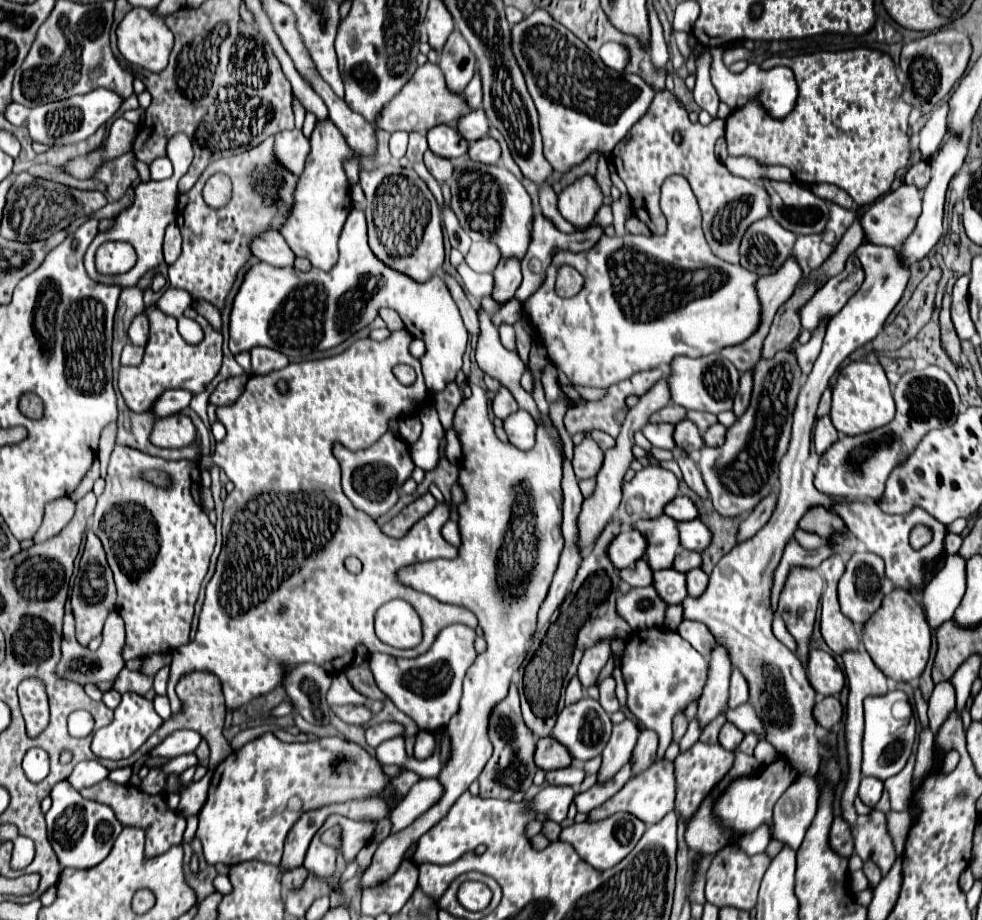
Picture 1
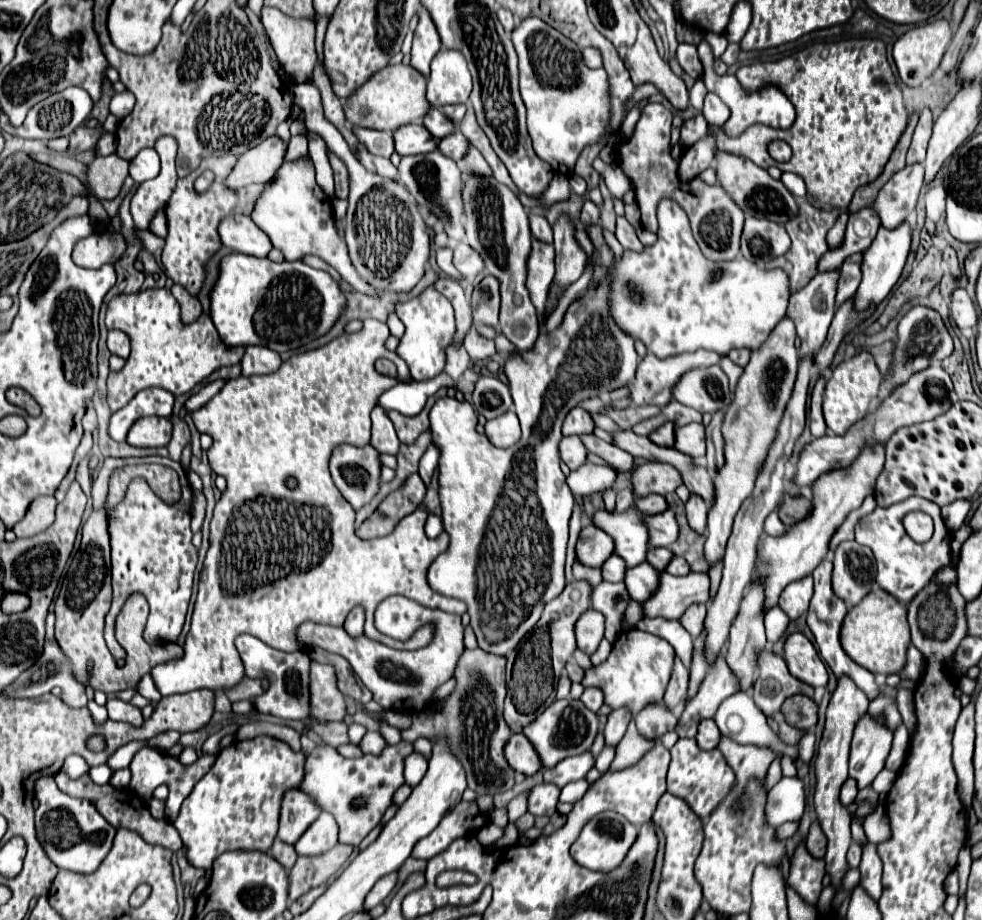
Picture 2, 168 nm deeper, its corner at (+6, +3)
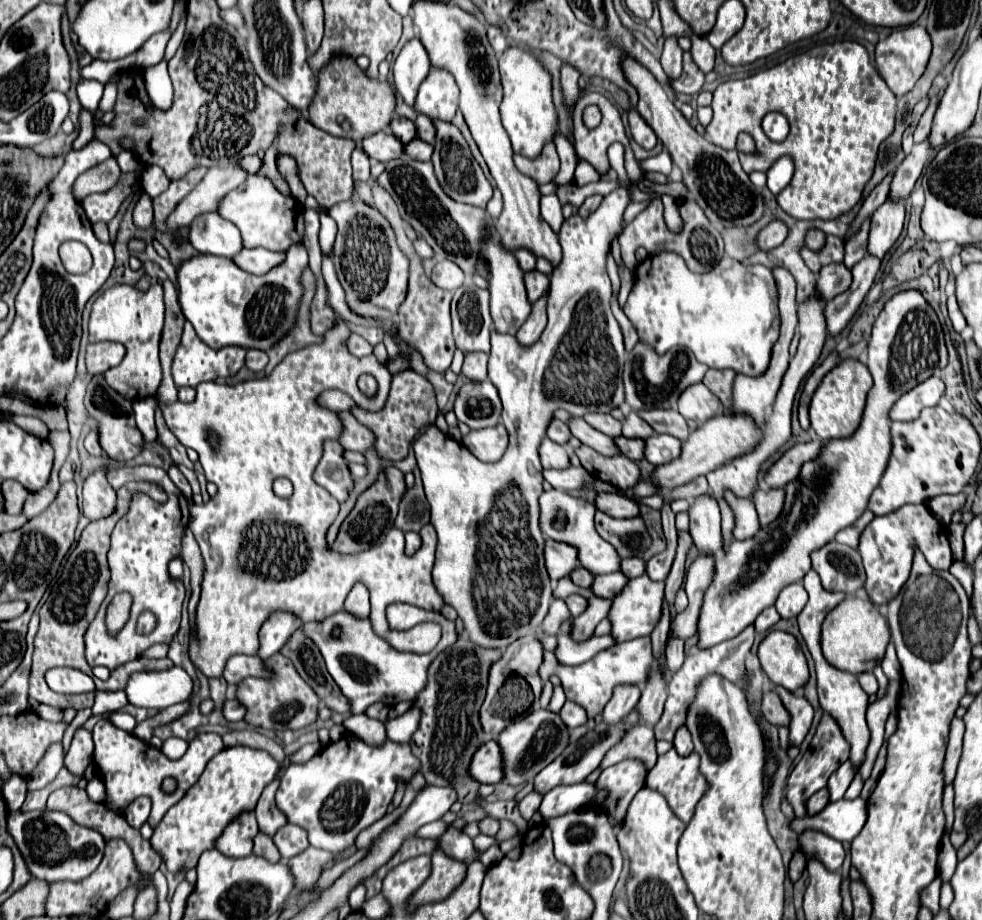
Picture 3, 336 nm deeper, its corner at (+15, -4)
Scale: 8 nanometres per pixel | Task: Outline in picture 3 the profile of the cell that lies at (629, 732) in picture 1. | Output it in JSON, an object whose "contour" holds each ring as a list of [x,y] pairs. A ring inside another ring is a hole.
{"contour":[[[619,684],[619,686],[615,686],[611,700],[607,702],[607,706],[603,710],[603,720],[607,724],[621,722],[621,718],[627,716],[637,706],[639,696],[641,696],[641,688],[637,684]]]}

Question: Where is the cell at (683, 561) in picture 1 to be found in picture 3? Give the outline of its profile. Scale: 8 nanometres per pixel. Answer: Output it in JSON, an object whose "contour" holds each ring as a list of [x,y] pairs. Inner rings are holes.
{"contour":[[[637,556],[627,558],[627,560],[621,560],[621,572],[627,578],[637,578],[637,576],[645,574],[645,562],[641,558],[637,558]]]}

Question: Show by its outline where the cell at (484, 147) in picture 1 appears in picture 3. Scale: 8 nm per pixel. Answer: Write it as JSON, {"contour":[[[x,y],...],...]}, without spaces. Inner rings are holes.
{"contour":[[[411,140],[409,144],[405,144],[403,152],[407,156],[411,156],[413,160],[431,160],[431,152],[433,152],[433,146],[431,144],[425,144],[421,140]]]}

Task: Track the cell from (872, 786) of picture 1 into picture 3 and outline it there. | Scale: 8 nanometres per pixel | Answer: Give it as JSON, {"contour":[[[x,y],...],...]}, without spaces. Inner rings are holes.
{"contour":[[[825,788],[821,792],[815,792],[807,802],[805,802],[805,808],[807,808],[807,816],[815,816],[817,812],[821,812],[821,808],[825,808],[829,804],[829,792],[825,792]]]}

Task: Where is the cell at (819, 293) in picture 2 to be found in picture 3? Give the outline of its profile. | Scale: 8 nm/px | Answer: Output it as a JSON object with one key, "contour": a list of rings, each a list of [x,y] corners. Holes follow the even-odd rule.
{"contour":[[[843,262],[827,264],[821,268],[817,288],[821,288],[821,296],[825,296],[825,300],[833,300],[849,286],[851,286],[851,270],[847,270]]]}

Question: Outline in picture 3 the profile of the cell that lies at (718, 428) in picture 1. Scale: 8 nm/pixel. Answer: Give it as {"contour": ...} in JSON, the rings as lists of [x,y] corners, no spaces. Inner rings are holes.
{"contour":[[[651,436],[649,440],[645,440],[645,460],[653,466],[661,466],[667,464],[671,460],[675,460],[681,454],[681,442],[673,436]]]}

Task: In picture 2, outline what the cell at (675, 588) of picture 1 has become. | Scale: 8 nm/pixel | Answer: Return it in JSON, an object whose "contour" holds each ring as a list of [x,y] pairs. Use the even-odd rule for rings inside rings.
{"contour":[[[642,563],[642,565],[626,571],[624,583],[626,583],[626,589],[630,589],[630,597],[644,603],[658,591],[660,571],[648,563]]]}

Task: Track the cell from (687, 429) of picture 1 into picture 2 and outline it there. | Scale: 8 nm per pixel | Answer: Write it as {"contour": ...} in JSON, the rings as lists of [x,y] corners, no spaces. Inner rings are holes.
{"contour":[[[664,423],[660,429],[656,429],[650,439],[656,443],[656,445],[662,445],[662,447],[674,447],[674,423]]]}

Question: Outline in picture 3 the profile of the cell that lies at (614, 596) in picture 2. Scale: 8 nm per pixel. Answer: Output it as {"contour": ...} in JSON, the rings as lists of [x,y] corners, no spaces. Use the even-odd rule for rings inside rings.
{"contour":[[[579,594],[567,596],[567,598],[565,598],[565,604],[567,604],[567,608],[569,608],[569,612],[571,612],[573,618],[579,616],[579,614],[585,610],[585,598],[579,596]]]}

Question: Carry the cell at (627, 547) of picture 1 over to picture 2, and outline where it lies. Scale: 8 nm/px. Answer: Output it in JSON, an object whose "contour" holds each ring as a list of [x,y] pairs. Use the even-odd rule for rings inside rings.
{"contour":[[[594,523],[586,525],[576,543],[576,557],[588,567],[602,567],[610,555],[614,555],[614,539]]]}

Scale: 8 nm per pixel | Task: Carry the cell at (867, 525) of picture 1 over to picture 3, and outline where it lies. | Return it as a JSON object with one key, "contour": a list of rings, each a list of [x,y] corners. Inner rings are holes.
{"contour":[[[905,504],[891,514],[875,516],[869,528],[865,528],[865,532],[861,534],[861,544],[859,544],[859,554],[863,558],[863,566],[867,572],[865,590],[871,602],[877,606],[885,606],[893,596],[897,596],[897,592],[901,590],[901,584],[905,584],[911,572],[915,550],[921,550],[933,568],[949,570],[953,562],[953,554],[951,554],[947,532],[949,532],[947,526],[941,524],[923,504],[919,506]],[[929,526],[935,526],[935,528],[929,528]]]}

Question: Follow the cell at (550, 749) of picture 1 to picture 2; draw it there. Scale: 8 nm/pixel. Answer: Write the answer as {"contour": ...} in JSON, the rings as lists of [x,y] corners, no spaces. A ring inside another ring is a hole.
{"contour":[[[522,733],[510,737],[510,741],[506,745],[506,759],[510,761],[510,767],[514,771],[524,773],[524,775],[534,775],[542,769],[538,751]]]}

